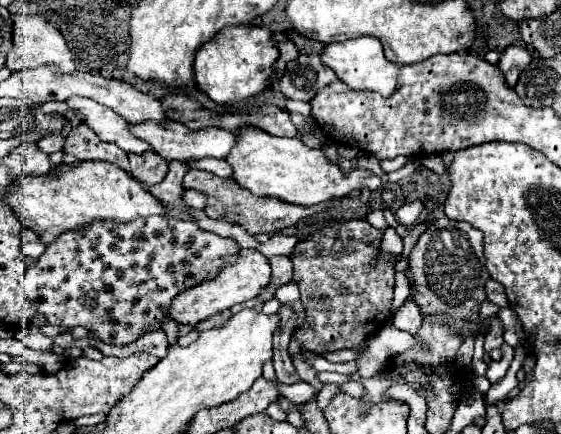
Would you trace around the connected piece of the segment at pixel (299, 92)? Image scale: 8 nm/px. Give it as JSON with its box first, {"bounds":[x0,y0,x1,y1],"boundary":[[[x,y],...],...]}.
{"bounds":[279,55,337,101],"boundary":[[[299,55],[295,61],[287,63],[285,75],[279,81],[279,89],[287,99],[311,101],[319,89],[337,81],[335,73],[321,63],[319,55]]]}

